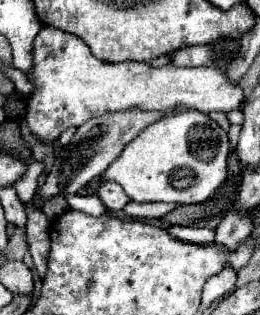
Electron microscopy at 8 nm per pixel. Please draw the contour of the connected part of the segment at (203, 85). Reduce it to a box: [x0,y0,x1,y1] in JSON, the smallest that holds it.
[27,26,243,142]

